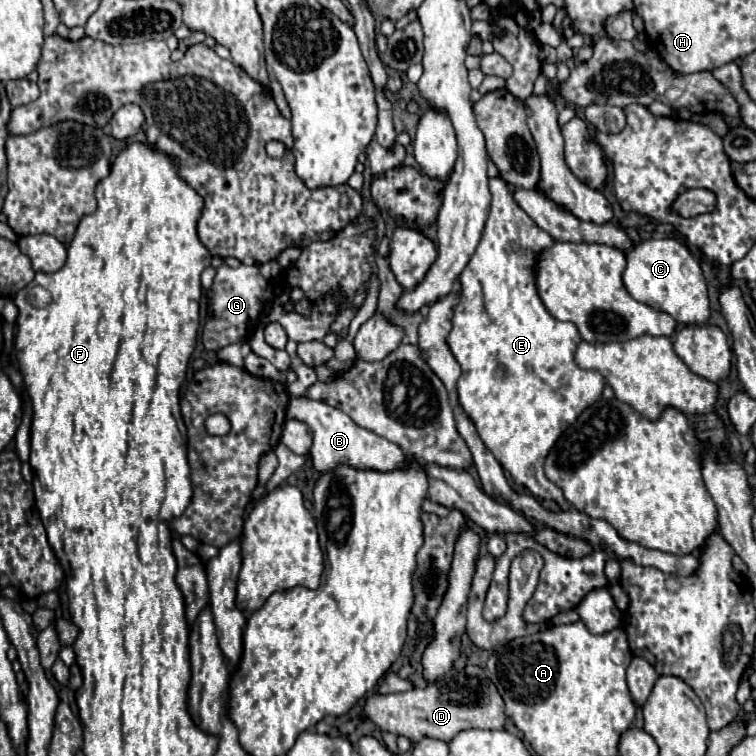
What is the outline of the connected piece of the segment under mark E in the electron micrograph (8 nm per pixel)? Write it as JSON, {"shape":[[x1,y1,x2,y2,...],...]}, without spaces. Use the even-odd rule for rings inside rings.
{"shape":[[489,179,491,189,491,211,483,229,483,237,477,251,469,259,467,267,459,275,461,283,461,303,455,307,453,329,447,343,459,361,463,375,457,381,459,403,469,413,475,423,483,443,499,459,499,463,511,473,515,483,525,485,539,499,553,499,563,511,571,505,561,497,559,487,555,487,543,473,543,461,549,449,555,445,559,435,575,423,579,415,598,401,605,387,605,377,599,371,585,371,575,363,575,349,581,343,581,335,573,323,563,323,555,319,543,305,537,283,535,267,541,251,549,249,555,239,547,235,535,221,515,203,503,179],[503,369,501,379,497,371]]}

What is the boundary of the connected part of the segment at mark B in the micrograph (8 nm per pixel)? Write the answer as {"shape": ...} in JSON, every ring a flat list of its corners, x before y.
{"shape":[[289,395,287,419,299,419,301,423,309,425,309,429,313,433,311,457,313,457,313,465,319,473,331,471,339,463,347,463,355,469,377,469,377,471,391,471,405,463,405,453,395,443,375,435,373,431,359,427,357,423,351,421,349,415,345,415,337,407,327,405,325,401,313,401,305,395,301,395,301,397]]}

